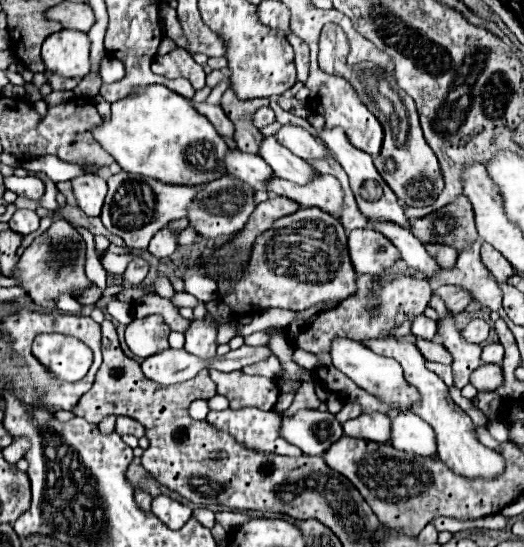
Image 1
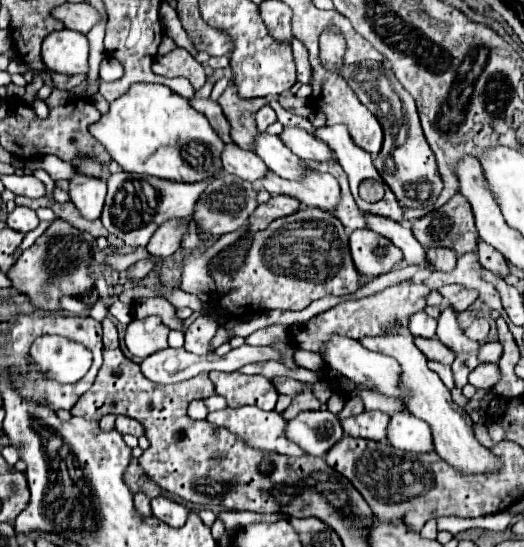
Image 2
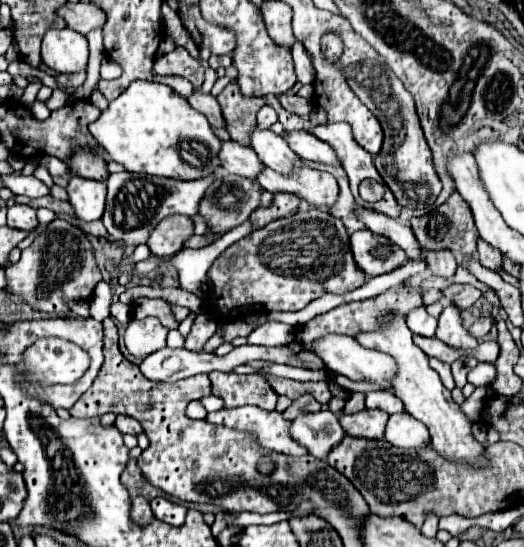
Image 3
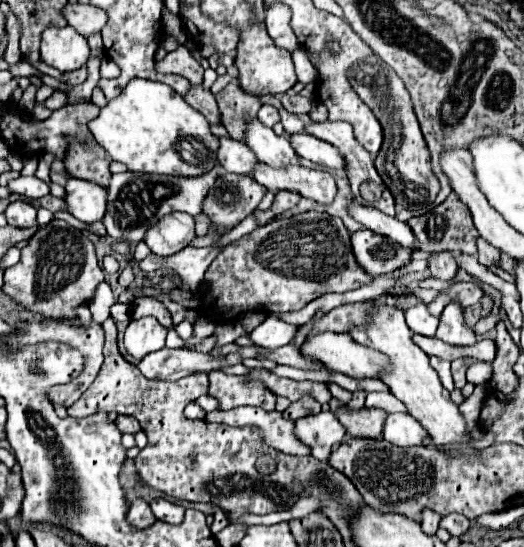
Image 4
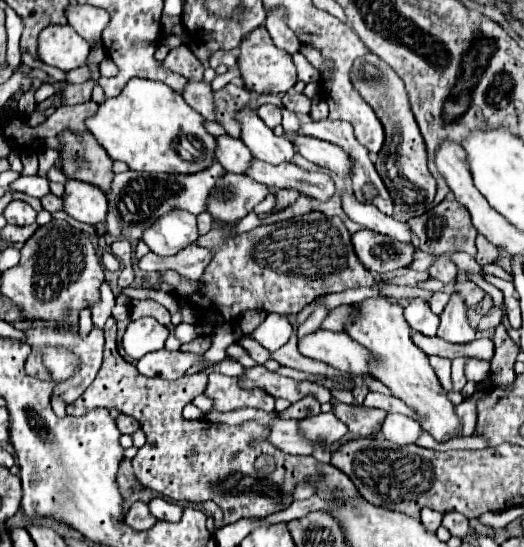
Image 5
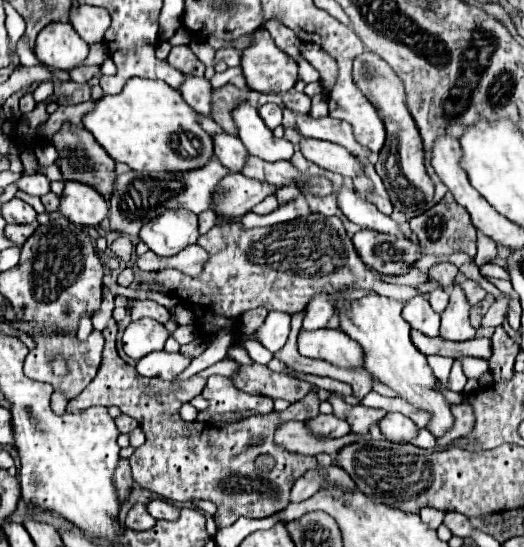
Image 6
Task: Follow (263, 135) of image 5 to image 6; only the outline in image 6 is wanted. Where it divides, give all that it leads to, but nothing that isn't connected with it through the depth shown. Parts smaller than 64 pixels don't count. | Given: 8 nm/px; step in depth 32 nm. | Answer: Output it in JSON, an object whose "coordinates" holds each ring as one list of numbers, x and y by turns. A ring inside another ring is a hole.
{"coordinates":[[252,100,240,102,232,110,232,120,238,128,238,138,252,156,258,156,266,162,290,160,294,146,284,138,274,138,272,130,266,128,258,114,258,106]]}

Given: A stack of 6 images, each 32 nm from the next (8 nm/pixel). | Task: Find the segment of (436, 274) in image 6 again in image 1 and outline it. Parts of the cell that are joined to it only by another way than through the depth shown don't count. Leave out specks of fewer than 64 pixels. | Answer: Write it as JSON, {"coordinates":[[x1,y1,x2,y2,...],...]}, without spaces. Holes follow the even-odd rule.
{"coordinates":[[426,244,426,250,430,252,430,256,434,256,434,260,438,262,438,266,442,270,452,270,458,258,458,252,450,246,444,244]]}

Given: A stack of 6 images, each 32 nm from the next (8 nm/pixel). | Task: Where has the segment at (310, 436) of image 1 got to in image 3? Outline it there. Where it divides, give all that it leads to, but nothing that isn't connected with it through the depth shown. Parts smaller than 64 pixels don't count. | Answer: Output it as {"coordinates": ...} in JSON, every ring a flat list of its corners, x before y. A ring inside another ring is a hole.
{"coordinates":[[322,410,292,420,290,434,294,440,308,448,308,454,312,454,318,460,326,460,330,450,336,444,340,444,346,432,342,430,336,414,332,414,330,410]]}

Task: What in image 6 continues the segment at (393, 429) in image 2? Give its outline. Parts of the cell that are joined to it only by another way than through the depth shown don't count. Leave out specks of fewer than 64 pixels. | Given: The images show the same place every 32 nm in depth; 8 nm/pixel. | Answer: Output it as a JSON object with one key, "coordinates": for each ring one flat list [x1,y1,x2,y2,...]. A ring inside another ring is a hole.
{"coordinates":[[388,412,380,420,380,430,388,440,404,444,418,432,418,426,410,418,402,416,400,412]]}

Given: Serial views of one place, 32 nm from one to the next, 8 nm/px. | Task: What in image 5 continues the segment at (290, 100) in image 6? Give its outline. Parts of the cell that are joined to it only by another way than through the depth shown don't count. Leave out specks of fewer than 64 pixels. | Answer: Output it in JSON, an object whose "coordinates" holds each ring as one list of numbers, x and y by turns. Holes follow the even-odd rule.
{"coordinates":[[284,94,282,96,284,108,296,112,296,114,308,114,310,112,310,98,304,94]]}

